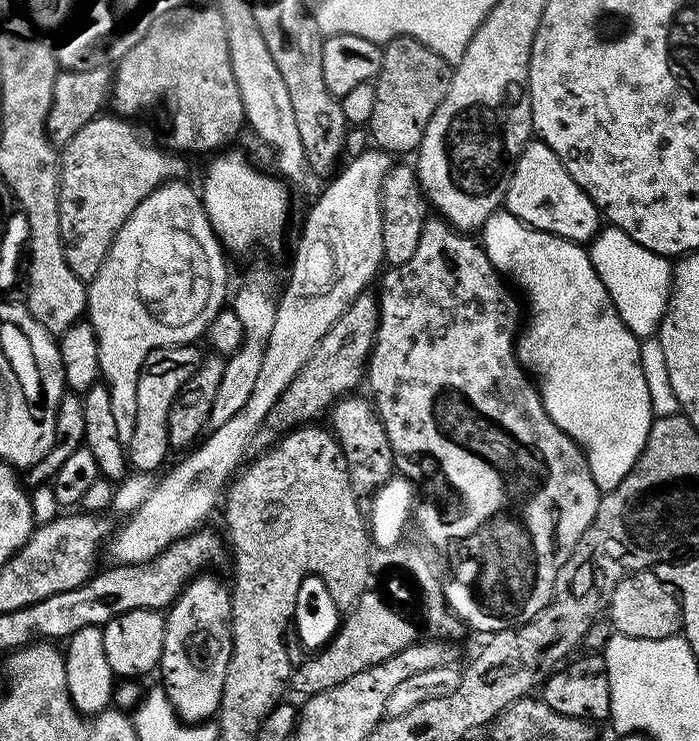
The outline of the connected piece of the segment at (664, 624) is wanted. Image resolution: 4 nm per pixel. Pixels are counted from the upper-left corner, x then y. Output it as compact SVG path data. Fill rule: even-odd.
M652 570L634 572L614 585L606 600L606 616L617 633L630 638L670 638L677 635L682 628L680 601L675 591L663 584Z

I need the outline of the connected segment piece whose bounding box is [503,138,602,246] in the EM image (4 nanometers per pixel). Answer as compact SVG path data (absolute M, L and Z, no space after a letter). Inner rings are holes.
M535 138L525 144L522 154L516 159L503 207L523 224L540 232L560 236L564 240L572 240L581 246L595 240L602 228L600 211L594 202L590 202L586 190L582 190L582 186L570 178L558 154L554 154L550 146Z

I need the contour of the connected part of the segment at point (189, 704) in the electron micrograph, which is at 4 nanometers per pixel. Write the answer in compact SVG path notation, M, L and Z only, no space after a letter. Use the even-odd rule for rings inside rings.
M208 575L193 576L166 612L166 638L158 672L164 675L162 687L172 708L186 724L208 722L219 713L224 671L228 668L225 648L232 642L232 593L225 581L223 584L218 577Z

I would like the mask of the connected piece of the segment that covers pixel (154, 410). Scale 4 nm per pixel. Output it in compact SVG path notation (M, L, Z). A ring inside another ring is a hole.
M175 344L169 348L155 348L144 359L138 378L138 420L134 434L126 446L128 463L137 473L152 474L155 468L165 467L164 459L170 453L168 442L168 415L178 390L188 381L190 374L200 365L202 352L192 344Z

